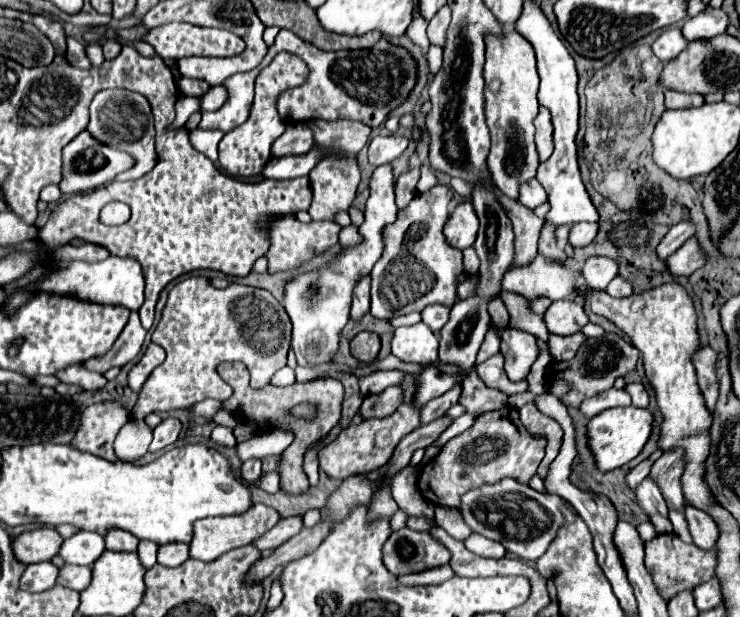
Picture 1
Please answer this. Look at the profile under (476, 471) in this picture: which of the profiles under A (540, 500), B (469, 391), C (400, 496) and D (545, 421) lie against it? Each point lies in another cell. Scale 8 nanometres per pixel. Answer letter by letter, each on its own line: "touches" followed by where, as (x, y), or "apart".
A: touches (491, 482)
B: touches (491, 410)
C: touches (421, 492)
D: touches (534, 435)

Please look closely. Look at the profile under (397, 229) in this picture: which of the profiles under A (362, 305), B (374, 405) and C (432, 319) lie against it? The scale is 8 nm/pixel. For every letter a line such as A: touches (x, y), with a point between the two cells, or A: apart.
A: touches (369, 291)
B: apart
C: touches (435, 303)

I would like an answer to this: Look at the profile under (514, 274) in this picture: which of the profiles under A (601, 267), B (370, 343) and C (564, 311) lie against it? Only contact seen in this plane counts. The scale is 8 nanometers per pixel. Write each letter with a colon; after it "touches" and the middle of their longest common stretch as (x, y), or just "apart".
A: touches (582, 277)
B: apart
C: touches (564, 298)

